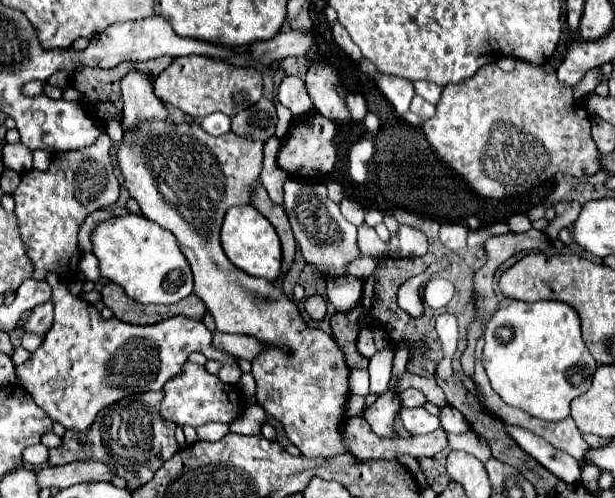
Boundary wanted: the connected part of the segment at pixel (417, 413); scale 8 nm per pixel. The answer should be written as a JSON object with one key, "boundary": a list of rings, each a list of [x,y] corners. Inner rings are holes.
{"boundary":[[[402,408],[400,416],[402,416],[402,422],[404,422],[406,430],[412,436],[430,434],[430,432],[440,428],[440,420],[432,414],[428,414],[424,408]]]}

